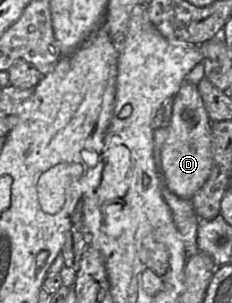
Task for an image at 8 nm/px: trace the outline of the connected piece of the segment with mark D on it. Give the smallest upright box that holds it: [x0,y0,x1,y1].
[161,81,212,200]

